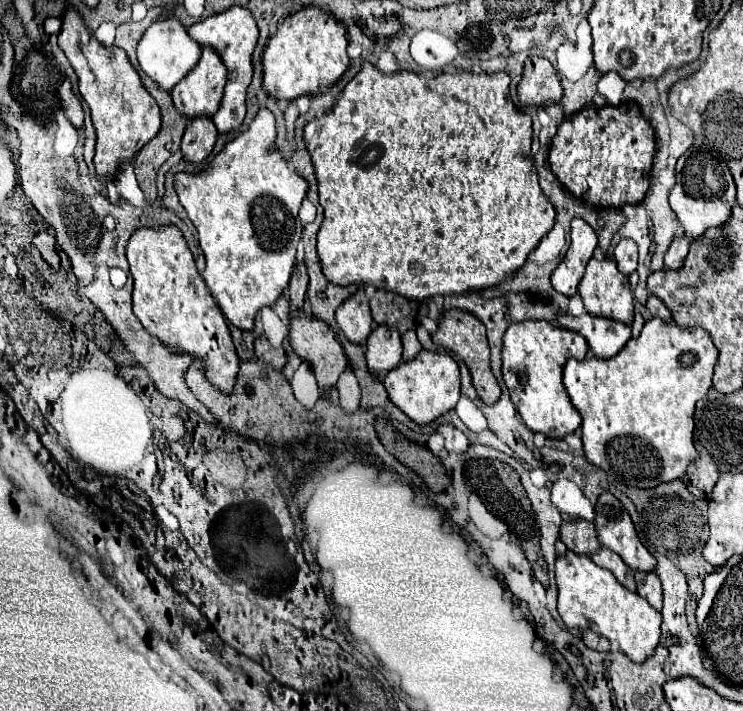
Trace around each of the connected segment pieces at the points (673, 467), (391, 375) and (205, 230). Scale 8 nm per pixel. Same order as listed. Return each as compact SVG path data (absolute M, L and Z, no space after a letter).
M651 318L645 322L641 334L637 338L631 338L625 348L613 358L567 360L563 370L563 384L573 406L583 418L581 426L585 458L593 466L611 474L615 480L633 488L653 488L657 484L683 478L689 462L697 458L693 444L695 404L711 388L717 356L719 352L707 330L683 328L675 322Z
M421 350L413 360L401 362L389 370L383 380L389 400L399 406L413 422L429 424L441 414L455 408L459 400L459 366L447 352Z
M261 108L249 128L235 140L227 142L203 172L175 174L175 192L181 206L187 210L189 220L199 232L199 246L207 258L203 278L225 318L241 330L253 330L255 312L263 306L275 304L283 288L289 284L295 266L297 242L303 230L297 212L309 186L305 178L301 178L301 174L295 174L295 170L289 168L289 164L277 150L275 134L275 116L271 114L271 110Z

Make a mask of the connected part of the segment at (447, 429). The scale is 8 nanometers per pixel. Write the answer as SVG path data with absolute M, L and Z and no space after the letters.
M441 424L441 426L437 428L437 432L443 434L443 438L445 438L445 448L447 448L449 452L465 452L465 450L467 450L467 446L469 446L467 436L465 436L461 430L457 430L453 424Z

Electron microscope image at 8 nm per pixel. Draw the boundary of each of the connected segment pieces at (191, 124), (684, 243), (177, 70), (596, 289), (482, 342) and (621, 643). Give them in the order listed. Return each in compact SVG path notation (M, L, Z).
M189 118L183 142L181 142L181 152L187 162L203 162L217 140L217 128L213 126L211 118Z
M685 236L683 238L675 238L671 242L667 254L665 254L665 268L669 268L669 270L681 268L681 262L685 260L685 254L689 252L689 244L691 244L691 240L685 238Z
M177 18L153 22L145 30L145 34L137 46L137 58L139 58L143 72L153 82L157 82L163 90L171 90L189 70L193 70L195 64L199 62L199 56L201 56L201 46L197 46L197 42L193 42L193 38L189 38L187 28Z
M591 258L587 262L585 274L579 282L579 294L589 314L625 324L633 322L633 294L629 278L617 270L613 258Z
M447 310L443 312L443 316L439 318L439 326L437 332L433 334L433 342L437 346L443 346L447 352L455 352L463 358L463 362L467 364L471 376L473 376L473 384L475 390L479 394L479 398L485 404L493 404L497 402L497 398L501 396L501 388L491 372L491 364L489 364L489 344L487 344L487 336L485 336L485 326L479 318L475 318L473 314L465 312L465 310Z
M567 550L557 558L555 564L555 582L557 582L557 610L567 628L593 630L611 642L615 642L633 662L647 660L655 646L659 644L661 634L661 614L649 606L639 594L625 590L609 574L601 570L589 556L579 556Z

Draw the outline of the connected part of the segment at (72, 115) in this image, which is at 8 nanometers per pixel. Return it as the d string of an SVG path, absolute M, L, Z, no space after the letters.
M63 80L63 84L59 86L59 100L63 104L63 110L65 110L65 116L69 118L69 122L75 126L75 128L83 128L83 106L81 102L77 100L77 96L73 94L71 90L71 80Z

